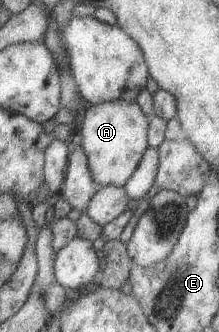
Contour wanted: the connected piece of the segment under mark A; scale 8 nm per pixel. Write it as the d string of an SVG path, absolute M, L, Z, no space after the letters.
M113 100L87 109L77 137L88 155L95 181L102 186L125 187L149 151L149 130L149 118L135 101Z

